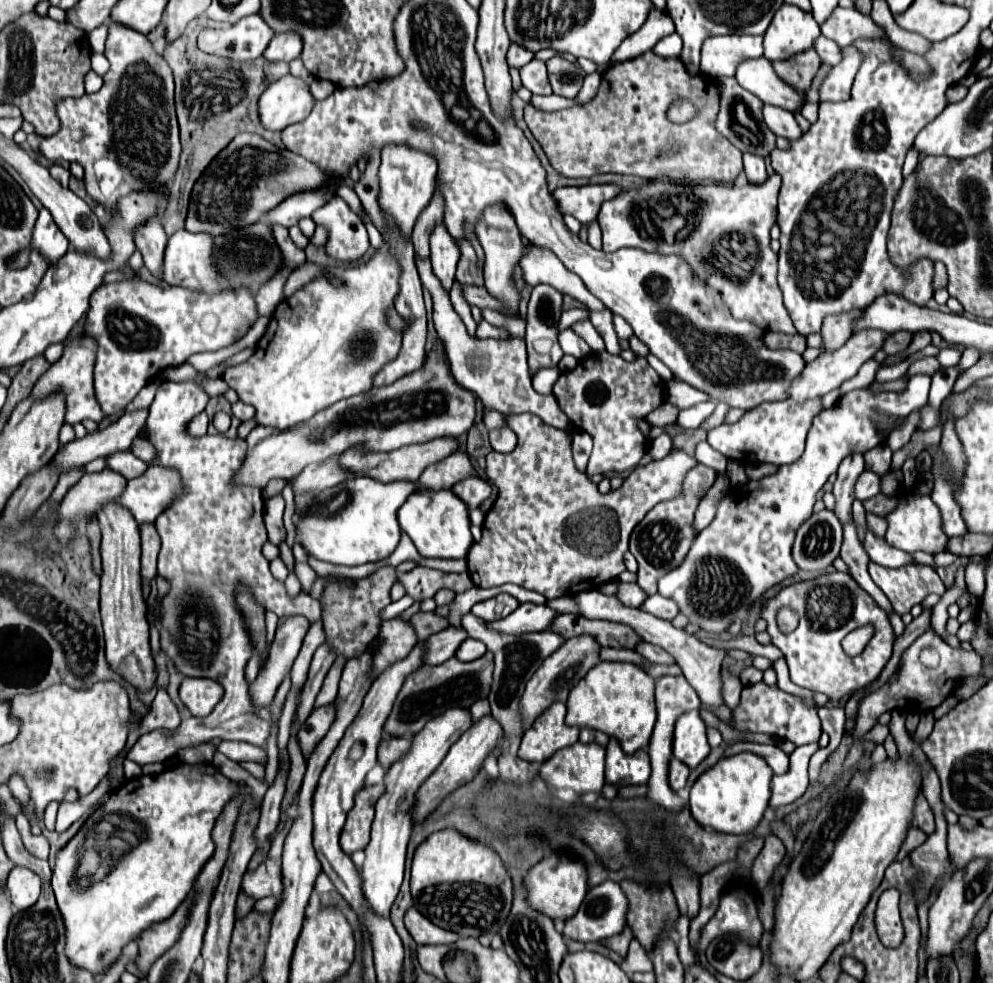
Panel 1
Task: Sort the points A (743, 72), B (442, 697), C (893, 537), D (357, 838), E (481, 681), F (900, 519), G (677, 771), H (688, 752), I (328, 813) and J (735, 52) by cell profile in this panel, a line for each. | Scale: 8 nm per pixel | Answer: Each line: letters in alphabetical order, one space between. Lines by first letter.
A
B E
C F
D
G
H
I
J

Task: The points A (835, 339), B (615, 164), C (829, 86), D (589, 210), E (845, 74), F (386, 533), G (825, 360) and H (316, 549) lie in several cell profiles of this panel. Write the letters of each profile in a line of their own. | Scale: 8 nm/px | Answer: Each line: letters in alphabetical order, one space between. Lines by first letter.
A
B
C E
D
F H
G

